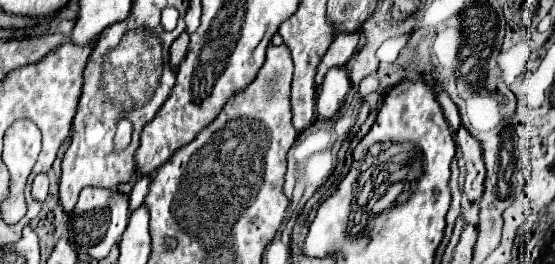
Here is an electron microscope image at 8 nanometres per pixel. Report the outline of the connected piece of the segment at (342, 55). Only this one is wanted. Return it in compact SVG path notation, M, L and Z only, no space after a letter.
M349 32L349 34L337 34L337 38L333 40L333 44L329 46L329 52L323 56L319 68L317 68L317 76L315 76L315 84L321 86L323 76L327 74L329 68L333 66L345 66L349 62L349 58L355 54L357 46L359 46L359 38L361 32Z

